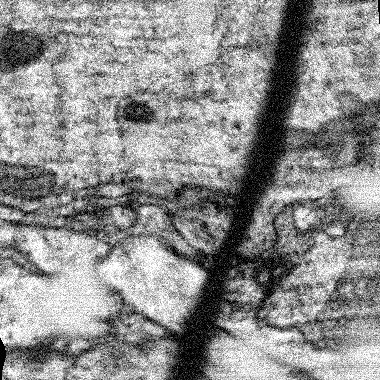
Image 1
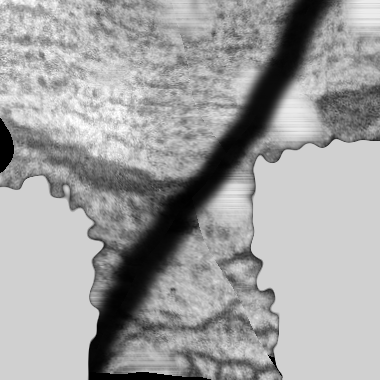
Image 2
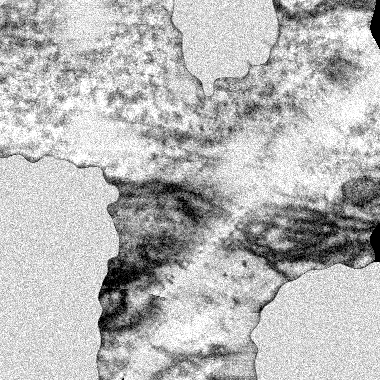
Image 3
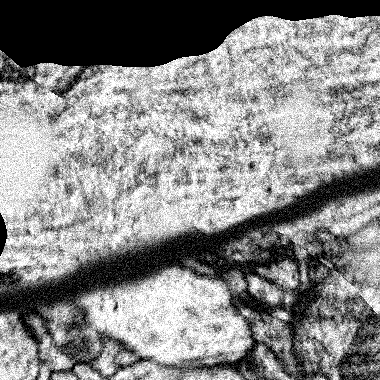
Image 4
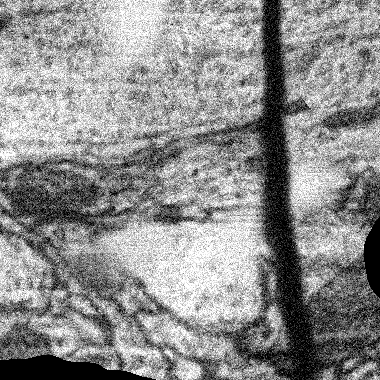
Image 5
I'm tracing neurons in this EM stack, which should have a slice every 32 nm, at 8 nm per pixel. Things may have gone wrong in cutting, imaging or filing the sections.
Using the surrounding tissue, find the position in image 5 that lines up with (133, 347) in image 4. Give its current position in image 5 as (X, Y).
(150, 291)

